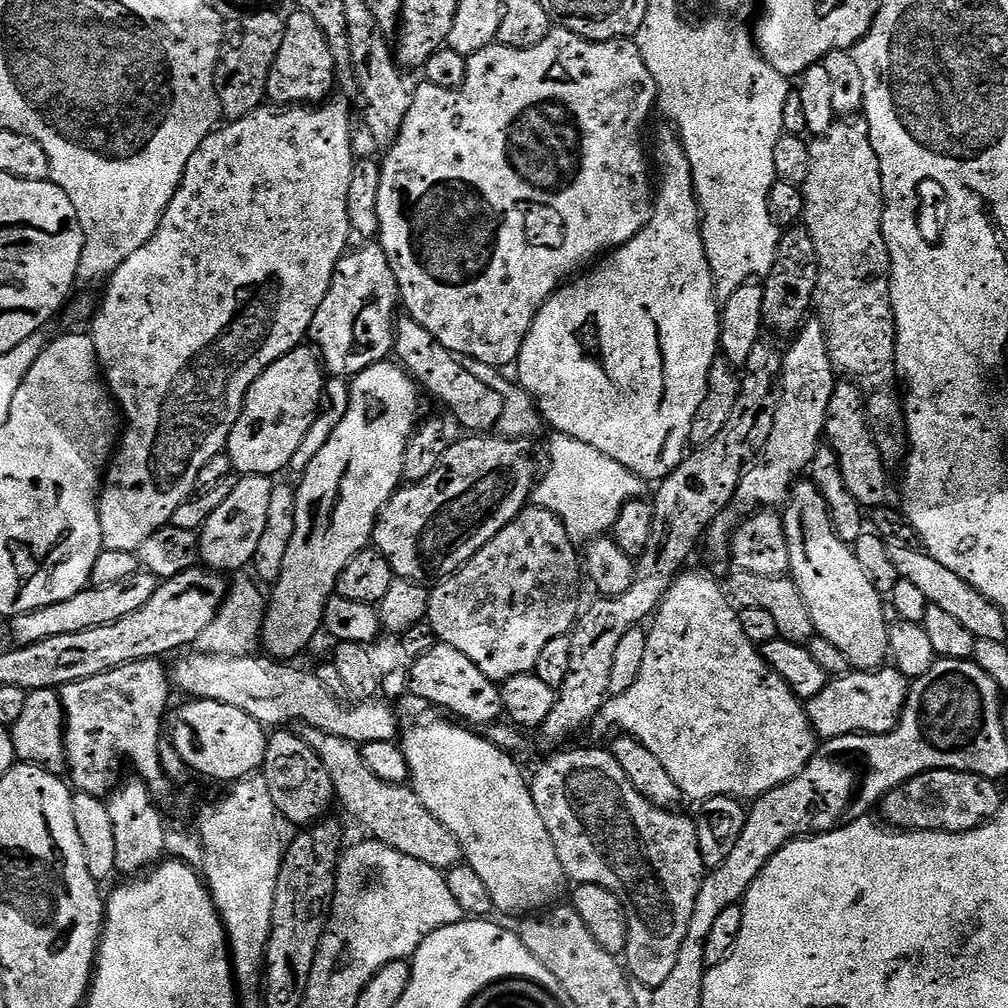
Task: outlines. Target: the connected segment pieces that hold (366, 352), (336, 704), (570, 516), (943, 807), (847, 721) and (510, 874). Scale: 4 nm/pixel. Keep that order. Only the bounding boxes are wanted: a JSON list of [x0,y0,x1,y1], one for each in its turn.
[[307,242,401,378],[170,652,397,746],[531,434,645,542],[883,768,1002,832],[807,666,909,741],[402,719,566,913]]

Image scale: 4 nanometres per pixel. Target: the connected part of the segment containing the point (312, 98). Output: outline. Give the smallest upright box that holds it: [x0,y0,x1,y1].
[267,12,337,106]

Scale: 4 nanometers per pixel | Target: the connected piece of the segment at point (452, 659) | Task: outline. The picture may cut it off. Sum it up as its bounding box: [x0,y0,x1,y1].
[407,642,504,726]

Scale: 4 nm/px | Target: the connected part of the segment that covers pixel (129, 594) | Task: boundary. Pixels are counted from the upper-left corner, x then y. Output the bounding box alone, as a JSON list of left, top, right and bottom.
[11,570,158,645]

